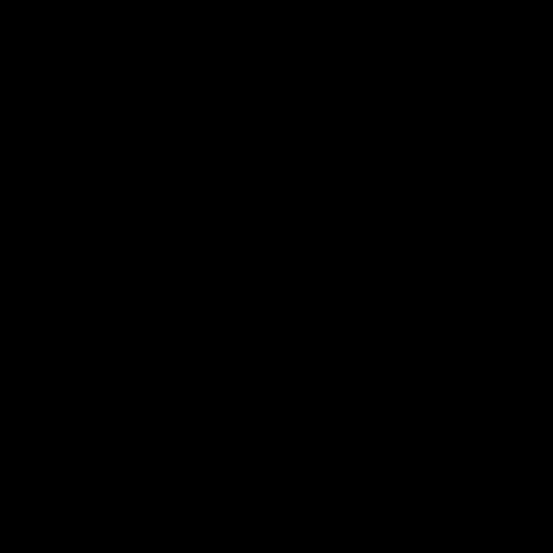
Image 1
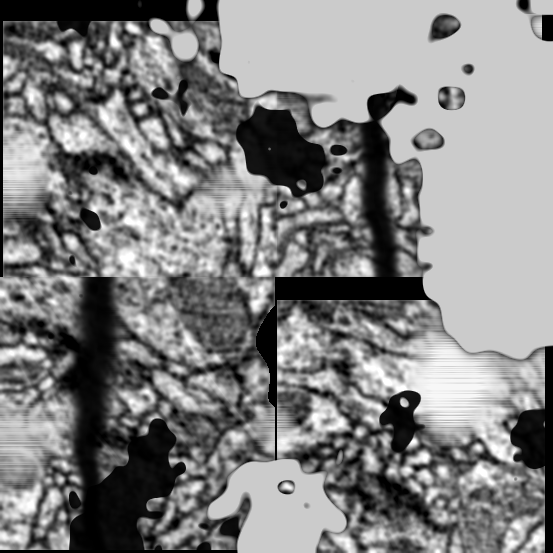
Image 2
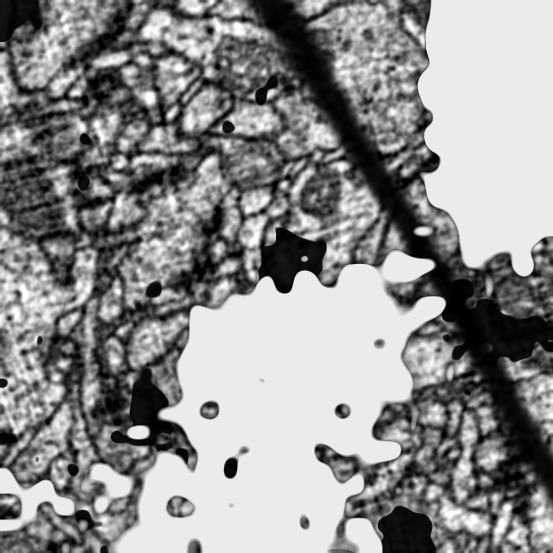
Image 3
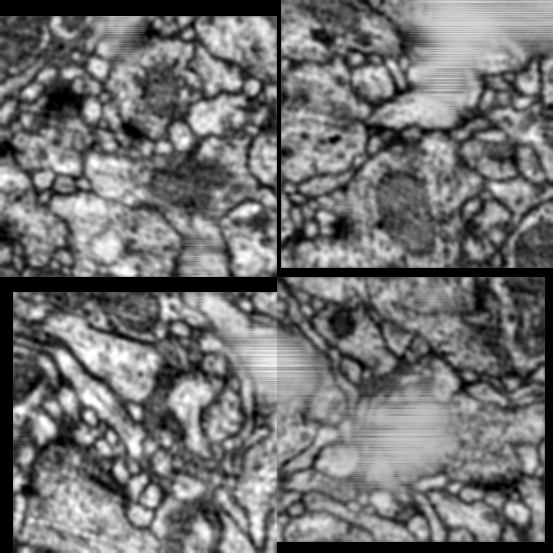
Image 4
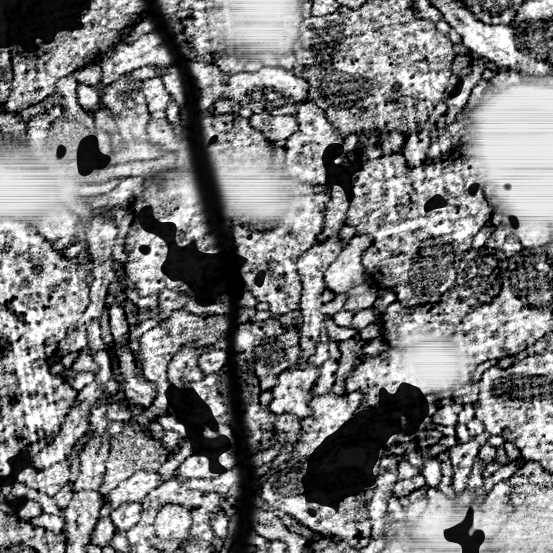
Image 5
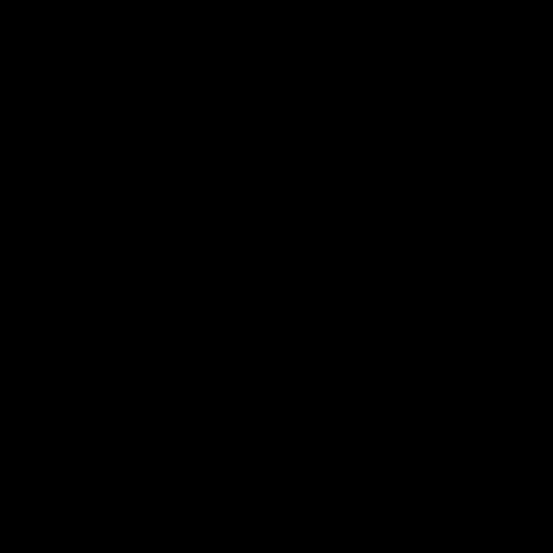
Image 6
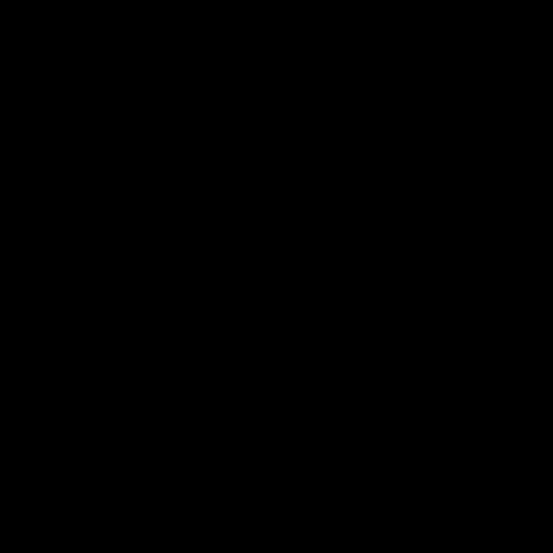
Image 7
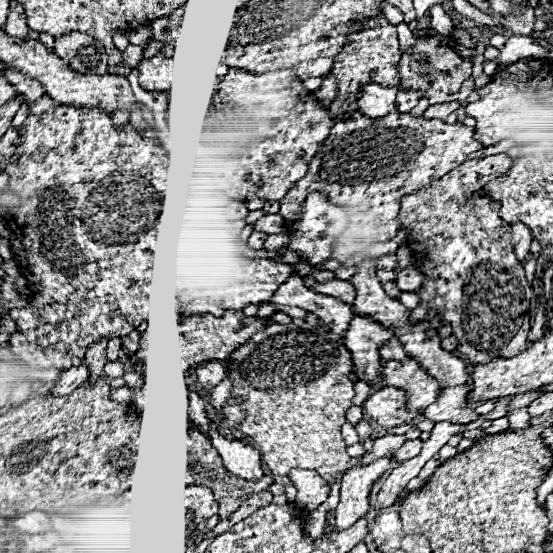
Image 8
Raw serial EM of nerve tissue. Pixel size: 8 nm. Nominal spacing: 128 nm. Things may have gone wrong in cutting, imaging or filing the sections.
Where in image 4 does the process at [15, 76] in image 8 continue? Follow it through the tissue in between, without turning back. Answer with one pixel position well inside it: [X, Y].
[479, 125]

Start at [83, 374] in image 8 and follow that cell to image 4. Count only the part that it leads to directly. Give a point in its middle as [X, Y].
[483, 391]

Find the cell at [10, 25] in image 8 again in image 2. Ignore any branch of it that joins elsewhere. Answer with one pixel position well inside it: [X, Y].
[218, 382]

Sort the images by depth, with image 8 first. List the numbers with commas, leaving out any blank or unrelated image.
8, 4, 2, 5, 3

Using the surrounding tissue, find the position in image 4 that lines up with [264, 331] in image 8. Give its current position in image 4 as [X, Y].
[296, 319]

